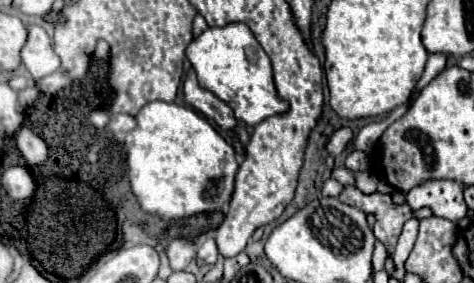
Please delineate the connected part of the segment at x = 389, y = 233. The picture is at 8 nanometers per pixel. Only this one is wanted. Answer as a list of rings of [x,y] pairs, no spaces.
[[[344,186],[338,200],[348,206],[354,206],[366,214],[372,214],[376,218],[374,236],[376,236],[376,240],[380,240],[386,246],[388,256],[394,256],[396,242],[398,242],[398,236],[400,236],[406,220],[410,220],[410,218],[424,220],[424,218],[434,216],[434,212],[430,208],[412,210],[408,206],[408,202],[396,204],[390,194],[380,194],[380,192],[364,194],[356,186]]]

